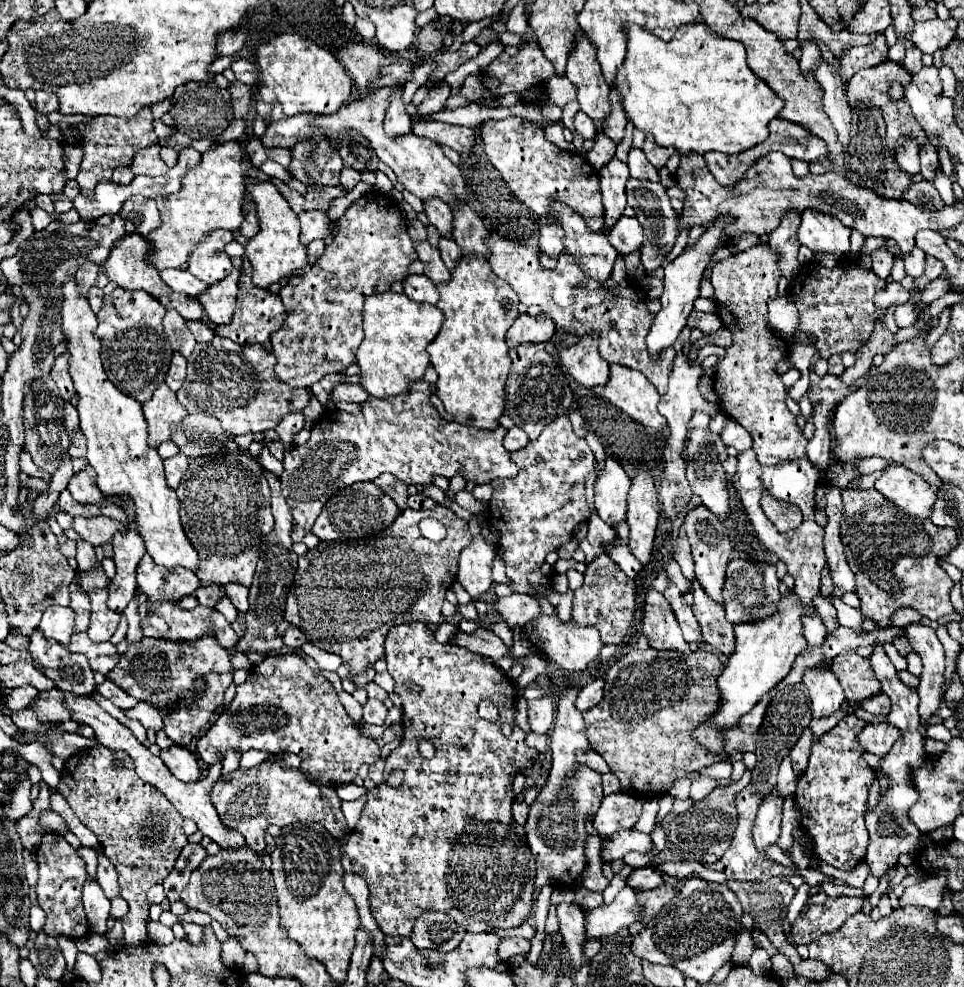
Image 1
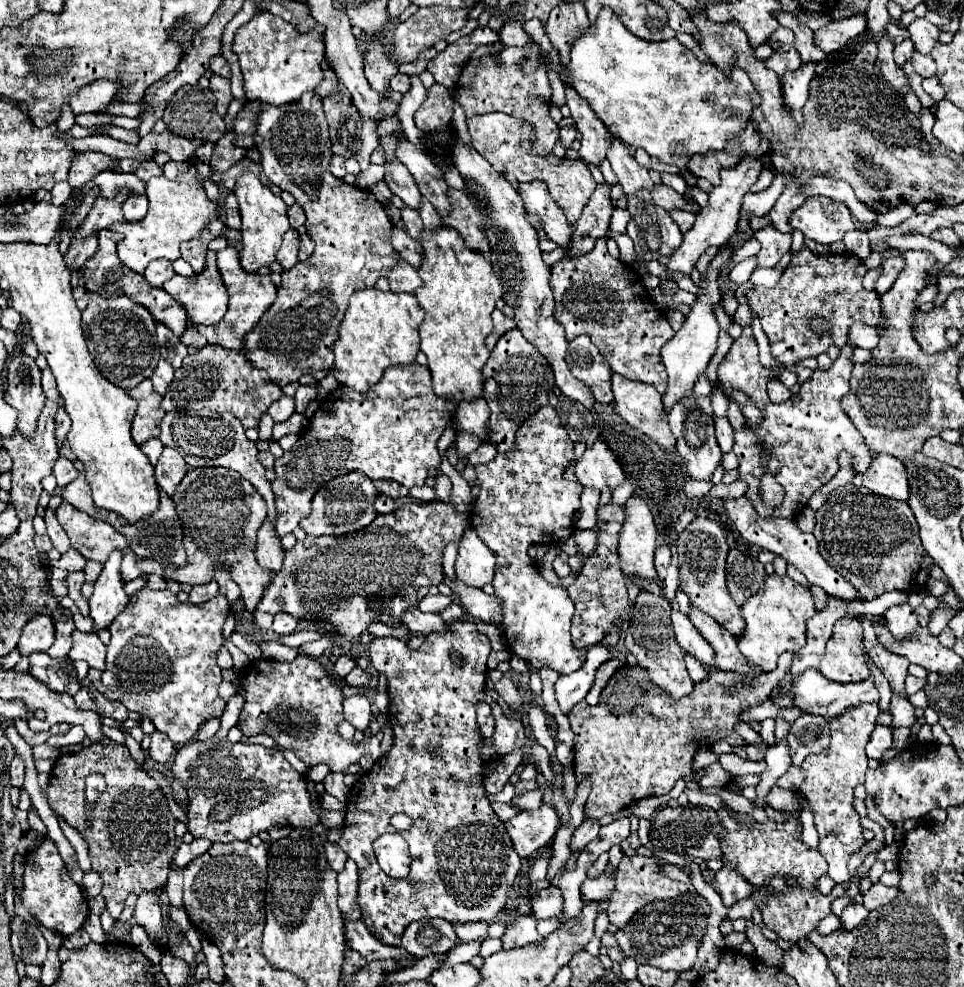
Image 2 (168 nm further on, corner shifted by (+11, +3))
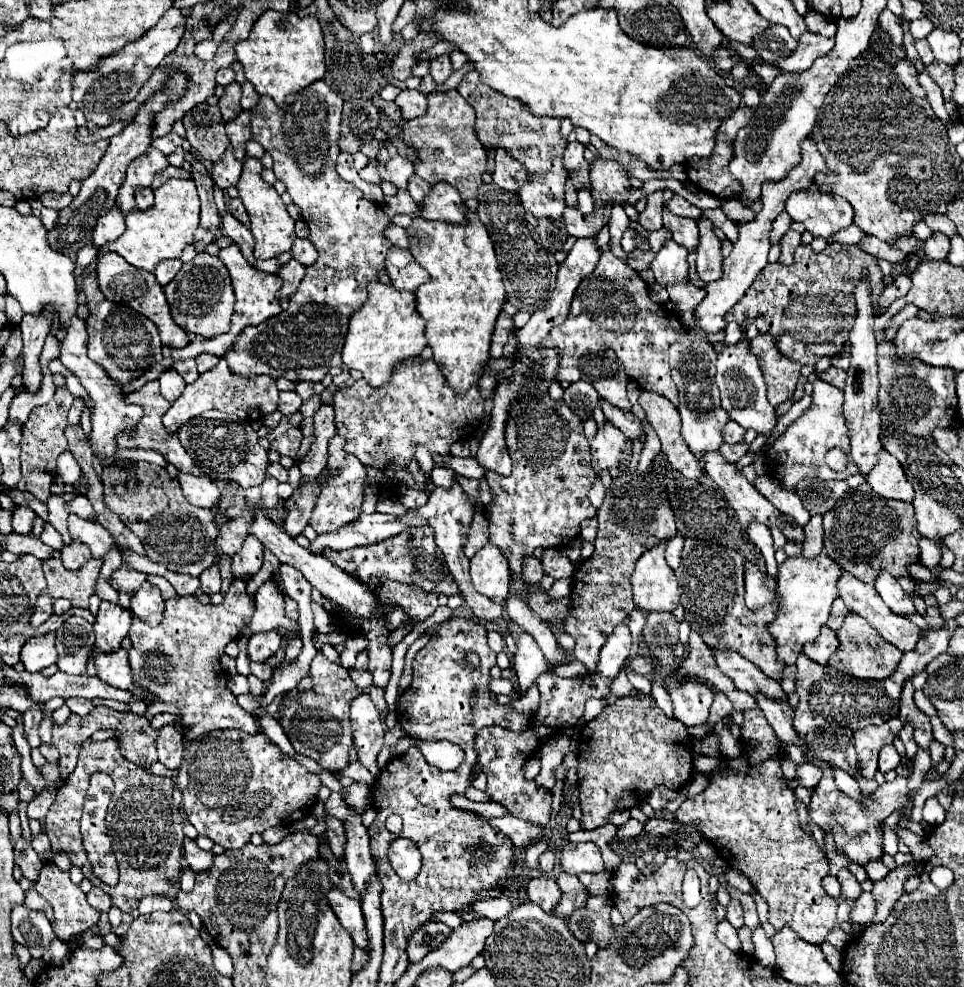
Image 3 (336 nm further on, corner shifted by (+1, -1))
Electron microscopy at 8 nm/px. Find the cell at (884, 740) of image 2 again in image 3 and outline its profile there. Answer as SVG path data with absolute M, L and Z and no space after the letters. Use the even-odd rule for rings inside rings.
M884 745L880 749L880 761L878 761L878 771L880 773L886 773L890 769L896 769L900 763L900 755L896 751L894 745Z

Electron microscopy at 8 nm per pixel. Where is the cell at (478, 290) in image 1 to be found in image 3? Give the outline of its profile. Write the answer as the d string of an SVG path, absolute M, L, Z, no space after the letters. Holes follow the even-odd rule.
M468 211L468 223L462 225L414 217L412 225L406 229L406 235L410 253L430 275L430 281L416 289L416 311L420 313L422 319L426 319L426 339L434 351L434 361L442 369L450 387L456 393L466 393L474 383L478 383L482 365L490 359L488 355L490 339L506 295L492 239L474 211Z

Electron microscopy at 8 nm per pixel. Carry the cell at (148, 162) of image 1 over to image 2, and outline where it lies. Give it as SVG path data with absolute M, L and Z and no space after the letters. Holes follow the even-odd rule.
M150 159L150 161L142 161L134 173L136 173L142 181L148 181L148 179L152 179L152 177L162 175L162 169Z

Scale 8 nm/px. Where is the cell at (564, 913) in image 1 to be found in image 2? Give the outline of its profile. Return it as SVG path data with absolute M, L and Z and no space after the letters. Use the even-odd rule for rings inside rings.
M550 885L548 889L542 889L542 891L534 893L530 897L530 903L532 903L534 917L562 921L562 905L564 905L564 899L562 899L562 893L560 893L558 887Z

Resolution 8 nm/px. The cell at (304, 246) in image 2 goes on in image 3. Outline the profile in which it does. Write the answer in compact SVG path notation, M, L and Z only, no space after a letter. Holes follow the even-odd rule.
M296 239L294 245L292 245L292 255L302 265L312 265L316 261L316 257L318 257L314 245L308 239Z

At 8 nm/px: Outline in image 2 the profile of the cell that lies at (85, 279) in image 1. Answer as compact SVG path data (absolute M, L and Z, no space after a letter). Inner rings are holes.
M86 237L86 239L72 239L68 253L64 255L64 263L70 271L80 271L84 267L84 263L96 253L98 247L98 237Z

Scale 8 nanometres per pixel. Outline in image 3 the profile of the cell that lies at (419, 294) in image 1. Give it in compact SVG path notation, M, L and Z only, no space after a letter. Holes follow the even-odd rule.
M390 247L386 255L386 273L392 285L400 291L416 291L430 279L430 275L416 263L412 253L400 247Z

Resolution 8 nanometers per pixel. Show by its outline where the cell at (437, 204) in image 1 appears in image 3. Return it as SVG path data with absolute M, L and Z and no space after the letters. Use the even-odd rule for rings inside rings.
M396 155L396 157L390 157L386 163L378 161L378 173L382 179L392 181L398 189L406 189L408 177L414 173L414 165L408 159Z

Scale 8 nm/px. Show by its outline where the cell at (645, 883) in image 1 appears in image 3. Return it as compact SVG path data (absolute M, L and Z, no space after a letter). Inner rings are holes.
M564 871L558 873L558 879L556 879L560 891L562 891L562 897L560 897L560 903L554 907L554 915L556 917L568 917L568 913L572 913L576 907L584 907L586 899L588 899L588 893L586 889L582 887L582 883L578 881L578 877L574 875L566 875Z

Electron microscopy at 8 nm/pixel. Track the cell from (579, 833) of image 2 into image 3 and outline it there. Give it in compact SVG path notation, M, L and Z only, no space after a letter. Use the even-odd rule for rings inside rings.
M566 843L560 851L560 867L568 875L606 871L600 849L594 843Z

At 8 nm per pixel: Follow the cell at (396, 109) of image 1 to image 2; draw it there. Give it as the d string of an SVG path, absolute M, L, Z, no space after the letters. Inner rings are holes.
M380 37L370 41L370 45L366 47L366 53L364 53L364 71L366 71L366 79L370 83L372 89L380 91L382 99L386 99L390 95L390 77L394 73L398 73L398 69L386 59L386 53L384 53L384 47L382 47L382 41Z

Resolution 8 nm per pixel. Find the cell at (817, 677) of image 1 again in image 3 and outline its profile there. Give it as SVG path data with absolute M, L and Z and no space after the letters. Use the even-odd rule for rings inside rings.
M822 627L820 629L820 635L812 641L812 643L806 643L804 645L804 653L820 663L820 665L828 665L828 657L838 649L838 637L836 637L836 631L832 631L830 627Z

